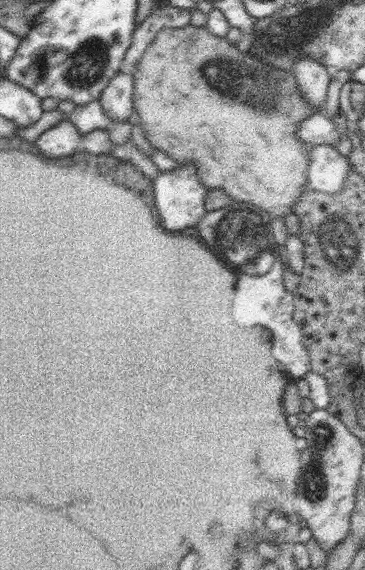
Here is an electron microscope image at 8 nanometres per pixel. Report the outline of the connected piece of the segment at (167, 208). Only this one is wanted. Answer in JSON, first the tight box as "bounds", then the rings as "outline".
{"bounds":[154,162,209,230],"outline":[[[192,162],[179,165],[178,168],[168,172],[162,171],[154,180],[154,196],[164,228],[166,230],[184,230],[188,226],[197,226],[207,214],[204,206],[208,191],[209,188],[201,183],[195,164]]]}

